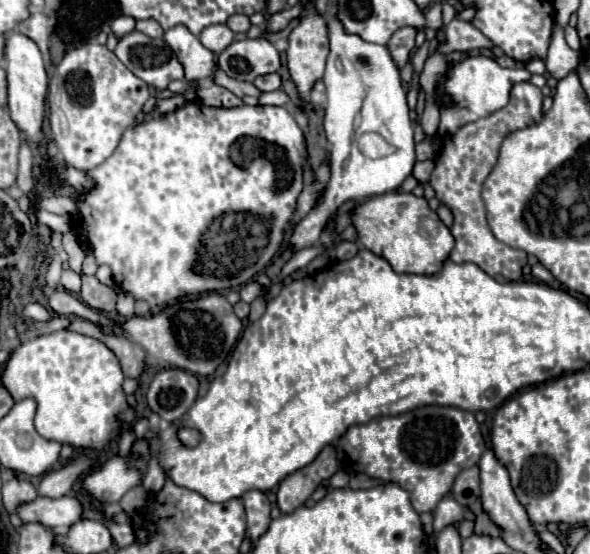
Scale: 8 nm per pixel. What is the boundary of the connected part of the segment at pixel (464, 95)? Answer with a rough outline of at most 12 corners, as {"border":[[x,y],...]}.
{"border":[[486,56],[450,66],[438,134],[508,104],[526,66],[502,68]]}

